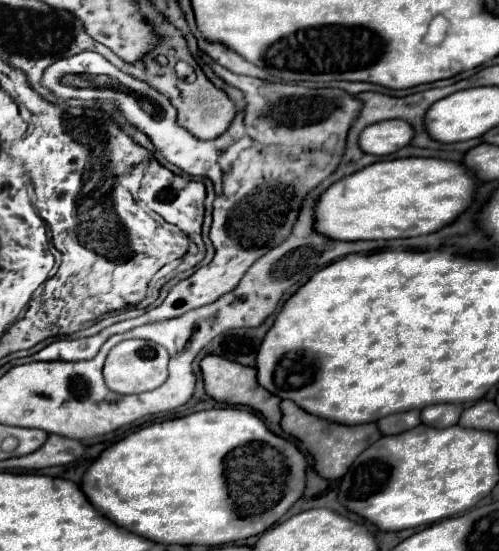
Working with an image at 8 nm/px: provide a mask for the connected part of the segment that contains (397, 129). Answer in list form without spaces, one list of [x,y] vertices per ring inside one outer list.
[[[387,120],[367,126],[359,134],[359,148],[375,156],[387,156],[407,146],[413,138],[413,128],[403,120]]]

